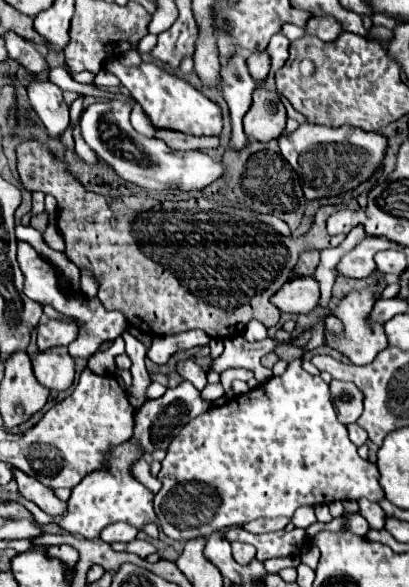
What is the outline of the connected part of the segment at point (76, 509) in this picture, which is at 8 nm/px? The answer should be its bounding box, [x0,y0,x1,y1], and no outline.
[58,440,156,538]

